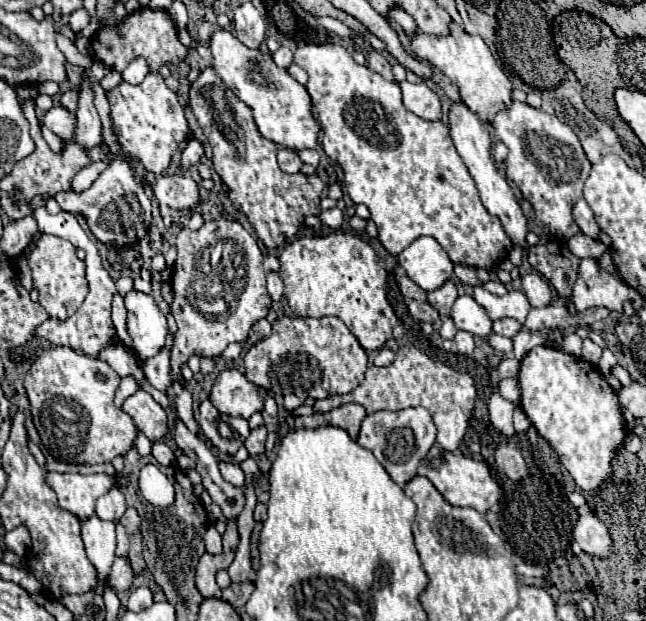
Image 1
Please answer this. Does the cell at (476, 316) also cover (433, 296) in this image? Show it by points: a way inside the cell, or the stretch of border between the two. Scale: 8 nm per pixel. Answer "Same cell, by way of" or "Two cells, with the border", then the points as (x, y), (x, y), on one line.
Two cells, with the border (451, 316), (452, 307), (454, 306), (456, 299), (460, 295)

